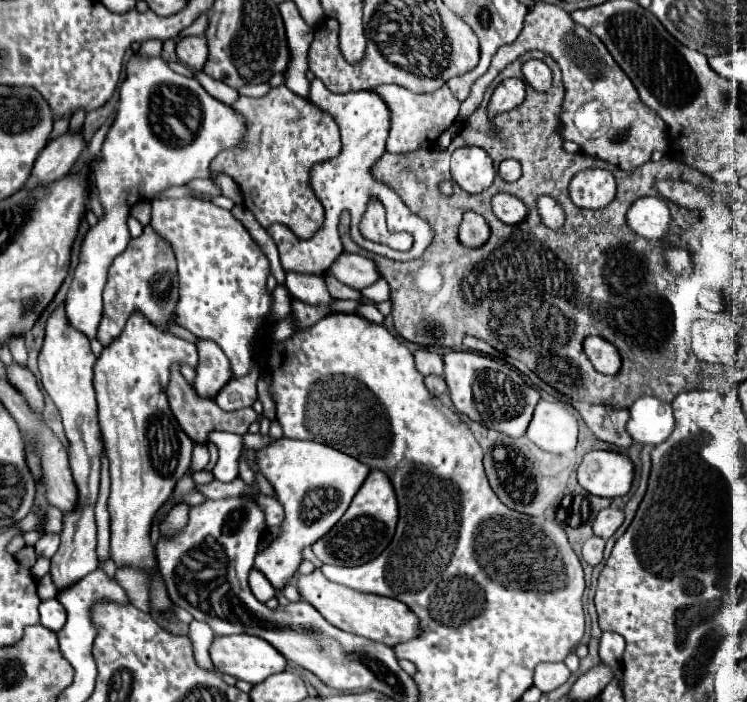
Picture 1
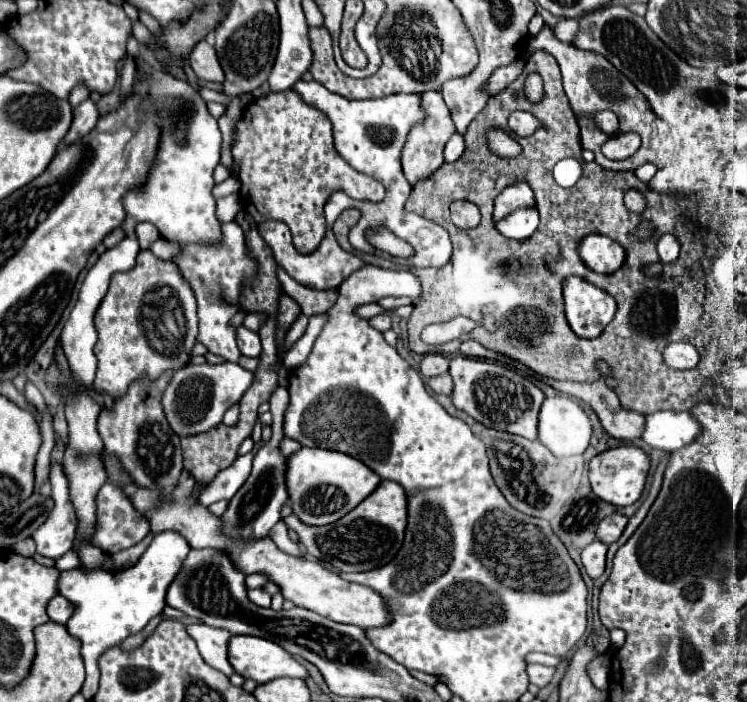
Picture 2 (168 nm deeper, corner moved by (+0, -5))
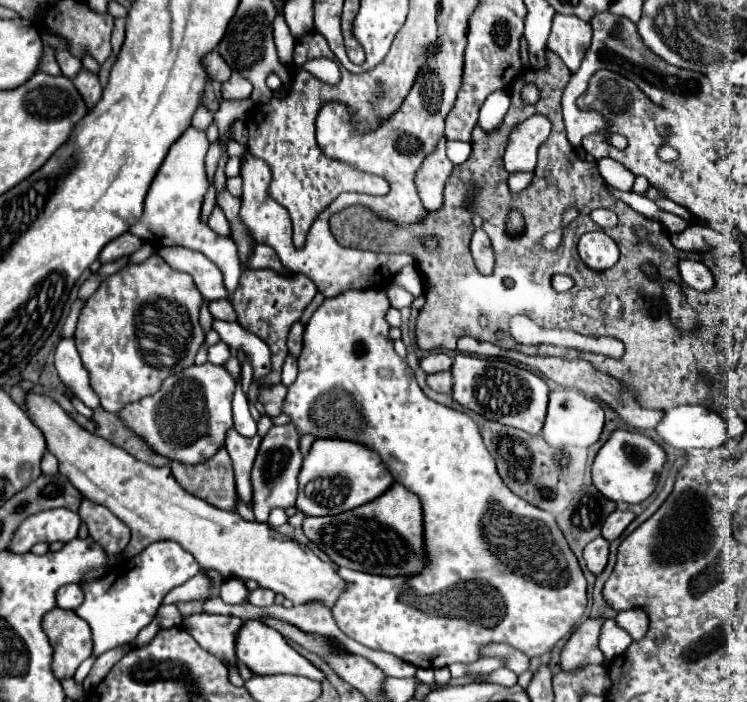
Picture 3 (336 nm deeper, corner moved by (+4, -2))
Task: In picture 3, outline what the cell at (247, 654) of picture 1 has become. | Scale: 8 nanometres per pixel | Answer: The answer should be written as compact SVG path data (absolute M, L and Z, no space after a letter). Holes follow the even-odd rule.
M247 620L241 630L239 630L239 636L237 636L237 660L241 664L245 664L253 674L297 674L297 676L305 676L305 678L311 678L311 680L325 680L325 674L315 668L309 660L305 660L301 654L297 654L289 644L287 640L283 638L281 632L277 632L275 628L263 624L261 620Z

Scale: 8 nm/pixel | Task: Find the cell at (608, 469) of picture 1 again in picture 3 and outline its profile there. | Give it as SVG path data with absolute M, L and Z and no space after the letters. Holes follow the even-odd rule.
M615 430L593 460L593 466L591 466L593 486L603 496L607 496L607 500L639 504L655 490L657 474L661 472L663 464L665 464L665 452L657 442L653 442L651 438L639 432Z

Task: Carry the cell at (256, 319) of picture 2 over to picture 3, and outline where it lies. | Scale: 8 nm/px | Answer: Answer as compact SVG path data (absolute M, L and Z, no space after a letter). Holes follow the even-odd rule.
M213 300L209 302L209 312L215 320L225 320L225 322L235 322L235 310L229 300Z

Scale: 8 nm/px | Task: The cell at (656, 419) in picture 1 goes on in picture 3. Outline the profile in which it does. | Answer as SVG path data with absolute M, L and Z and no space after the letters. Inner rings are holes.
M677 406L667 410L655 432L665 444L681 450L717 448L729 440L723 418L703 406Z

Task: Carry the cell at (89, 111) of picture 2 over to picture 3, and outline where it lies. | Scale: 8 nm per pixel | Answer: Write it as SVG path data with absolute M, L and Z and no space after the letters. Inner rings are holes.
M85 68L79 72L79 76L73 80L75 88L79 90L85 106L87 106L87 112L91 112L91 108L95 108L95 104L99 102L101 98L101 84L99 84L99 78L91 72L87 72Z

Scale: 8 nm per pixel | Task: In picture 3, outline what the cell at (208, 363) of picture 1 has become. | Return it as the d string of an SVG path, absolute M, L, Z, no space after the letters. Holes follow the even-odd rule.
M211 362L201 366L193 364L177 374L171 374L155 394L127 404L119 414L123 422L161 456L183 464L199 464L223 446L225 432L233 426L233 392L235 380L223 366L215 366Z

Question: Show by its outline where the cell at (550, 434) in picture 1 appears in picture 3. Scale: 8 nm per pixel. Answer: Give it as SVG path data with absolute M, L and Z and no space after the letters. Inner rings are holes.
M559 388L549 394L549 406L547 406L547 418L543 426L543 438L547 444L553 446L591 446L599 440L603 430L603 408L593 398L587 398L579 390Z

